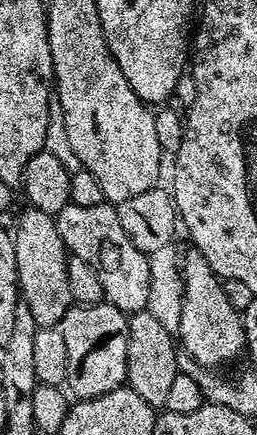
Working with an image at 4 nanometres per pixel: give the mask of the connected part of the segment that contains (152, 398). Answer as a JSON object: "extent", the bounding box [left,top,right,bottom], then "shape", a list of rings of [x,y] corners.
{"extent":[126,310,180,410],"shape":[[[148,310],[133,313],[129,321],[126,384],[156,410],[165,409],[174,392],[174,383],[180,377],[180,352],[176,347],[175,337],[164,330],[163,324]]]}

